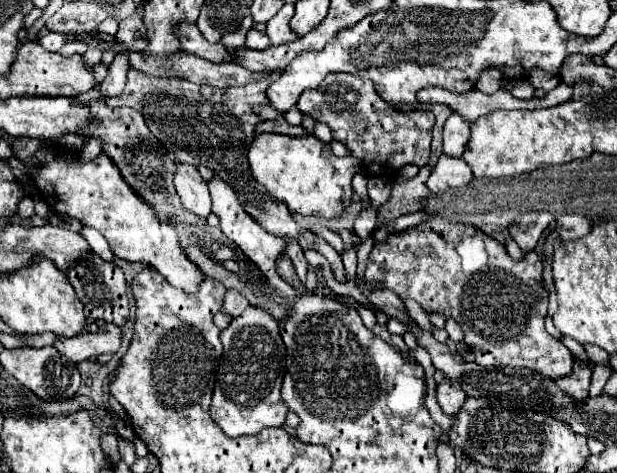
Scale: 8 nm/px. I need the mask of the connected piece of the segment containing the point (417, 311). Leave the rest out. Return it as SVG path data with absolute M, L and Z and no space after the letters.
M407 298L403 301L408 313L411 318L418 323L418 325L425 331L432 332L433 325L429 320L428 315L424 312L422 307L415 301L410 298Z

